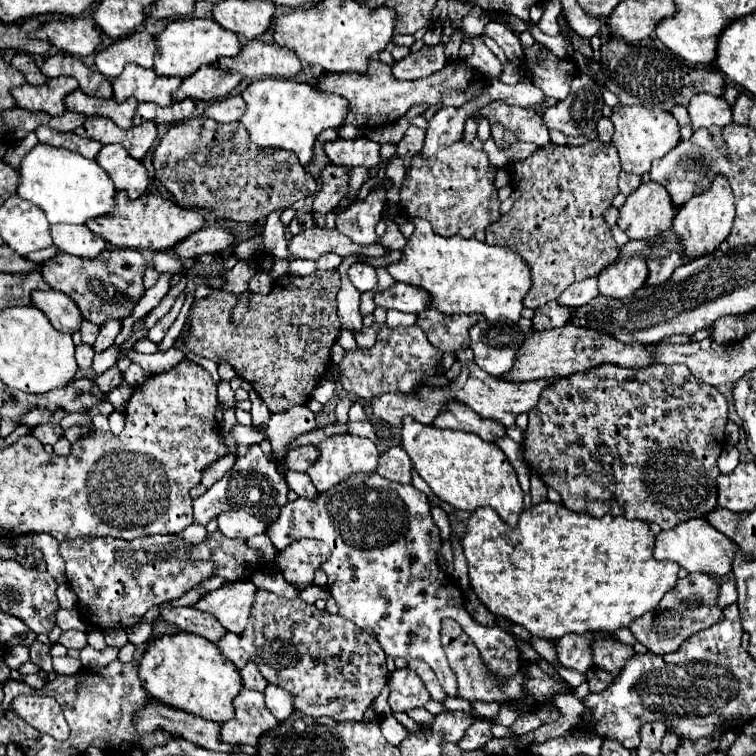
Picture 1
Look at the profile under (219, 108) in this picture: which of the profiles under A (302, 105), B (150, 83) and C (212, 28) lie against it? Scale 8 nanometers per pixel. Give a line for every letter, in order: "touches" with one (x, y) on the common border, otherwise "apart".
A: touches (246, 107)
B: apart
C: apart

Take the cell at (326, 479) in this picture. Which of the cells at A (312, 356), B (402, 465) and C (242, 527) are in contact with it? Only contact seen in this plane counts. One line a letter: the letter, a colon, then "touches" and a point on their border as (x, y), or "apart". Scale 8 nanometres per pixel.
A: apart
B: touches (378, 461)
C: apart

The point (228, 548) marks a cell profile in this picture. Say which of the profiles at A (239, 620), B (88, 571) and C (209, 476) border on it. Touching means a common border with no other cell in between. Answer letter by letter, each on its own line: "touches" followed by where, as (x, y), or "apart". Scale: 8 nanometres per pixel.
A: touches (238, 581)
B: touches (201, 560)
C: apart

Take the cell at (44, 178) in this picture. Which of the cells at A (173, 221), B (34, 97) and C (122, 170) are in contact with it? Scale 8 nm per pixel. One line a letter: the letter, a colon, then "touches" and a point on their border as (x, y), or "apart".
A: touches (106, 215)
B: apart
C: touches (107, 175)

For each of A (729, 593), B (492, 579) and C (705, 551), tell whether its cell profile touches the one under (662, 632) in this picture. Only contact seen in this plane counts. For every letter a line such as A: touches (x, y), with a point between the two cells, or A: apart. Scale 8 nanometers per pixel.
A: touches (716, 597)
B: touches (658, 605)
C: touches (705, 573)

